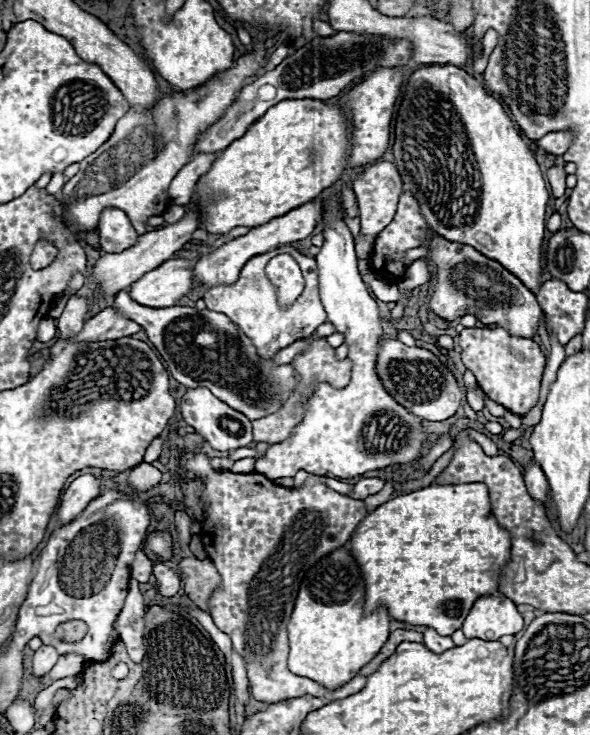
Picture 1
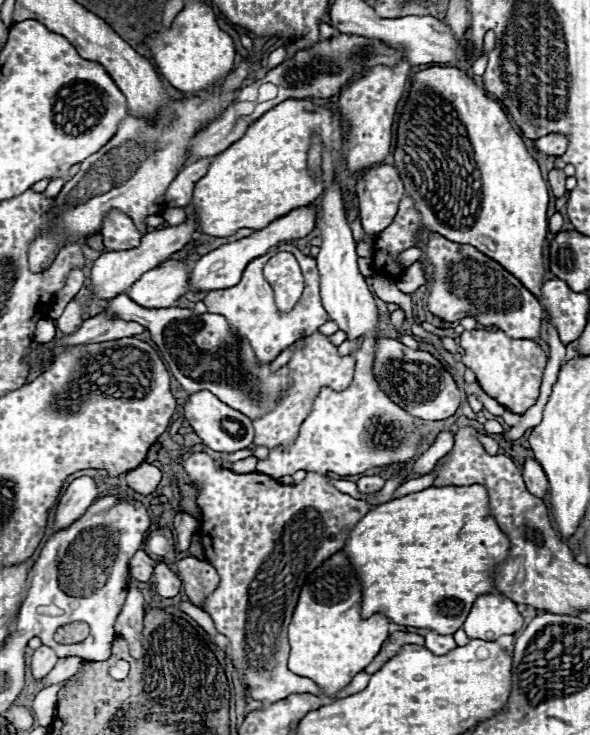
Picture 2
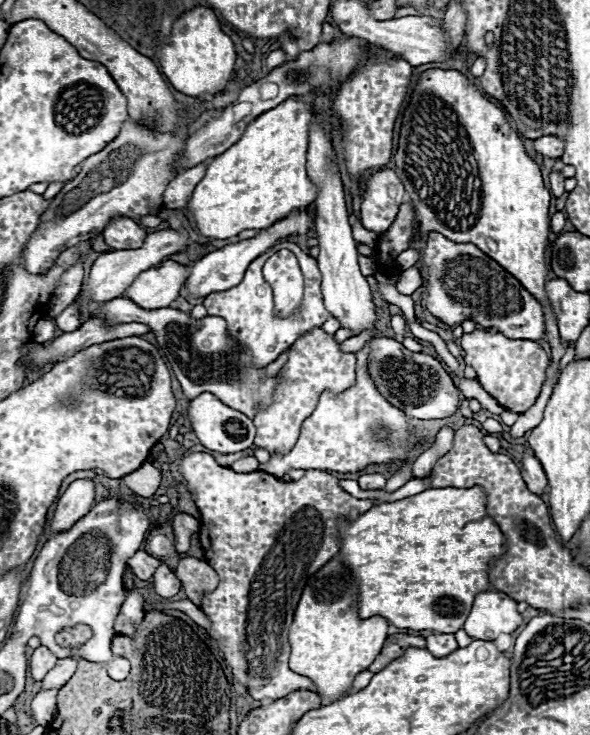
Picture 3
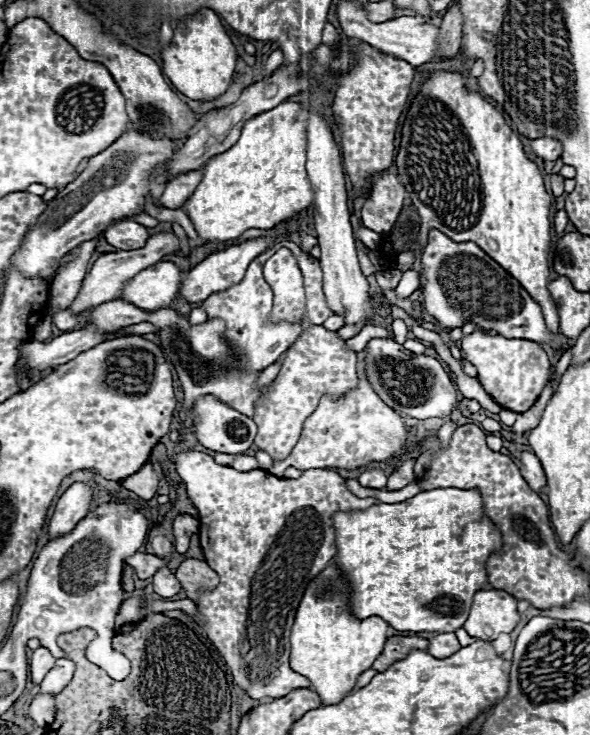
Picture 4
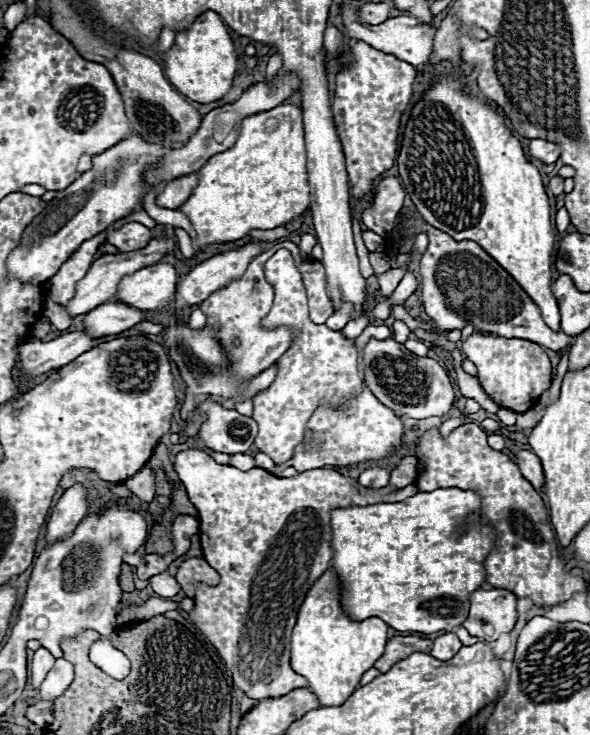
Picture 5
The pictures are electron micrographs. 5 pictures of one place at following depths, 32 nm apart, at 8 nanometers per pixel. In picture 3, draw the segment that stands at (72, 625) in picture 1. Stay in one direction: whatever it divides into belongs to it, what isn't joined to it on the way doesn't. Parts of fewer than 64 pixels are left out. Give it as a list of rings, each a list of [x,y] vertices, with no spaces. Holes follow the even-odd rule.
[[[78,626],[78,628],[70,628],[70,630],[62,630],[56,636],[56,642],[64,648],[80,648],[84,646],[84,642],[90,638],[90,628],[86,626]]]

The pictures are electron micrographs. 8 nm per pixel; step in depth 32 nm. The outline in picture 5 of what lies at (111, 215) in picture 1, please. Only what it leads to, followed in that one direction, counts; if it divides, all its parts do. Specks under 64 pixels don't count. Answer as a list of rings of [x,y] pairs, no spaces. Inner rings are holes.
[[[130,222],[130,224],[124,224],[122,228],[110,232],[108,236],[108,242],[114,244],[120,252],[134,252],[134,250],[142,250],[148,246],[148,242],[152,238],[156,238],[158,234],[150,228],[146,228],[144,224],[138,224],[138,222]]]

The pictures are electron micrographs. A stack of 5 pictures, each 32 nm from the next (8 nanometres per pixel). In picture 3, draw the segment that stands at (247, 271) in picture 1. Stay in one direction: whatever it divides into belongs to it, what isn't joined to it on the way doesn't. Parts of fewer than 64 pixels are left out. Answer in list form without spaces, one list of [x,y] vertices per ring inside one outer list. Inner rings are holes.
[[[280,242],[276,246],[272,246],[266,254],[258,256],[246,270],[244,280],[238,286],[232,286],[230,290],[224,292],[212,292],[210,296],[204,298],[204,308],[208,310],[210,316],[222,316],[228,324],[228,334],[230,338],[234,338],[242,348],[250,350],[252,356],[252,366],[254,368],[264,368],[268,364],[272,364],[282,352],[286,352],[294,340],[298,340],[300,334],[308,332],[310,328],[322,326],[328,320],[328,310],[324,308],[324,300],[322,300],[322,292],[320,292],[320,282],[322,282],[322,274],[318,270],[318,262],[316,258],[308,256],[306,252],[302,252],[294,242]],[[278,248],[290,248],[290,252],[296,254],[302,274],[304,274],[304,302],[300,308],[300,314],[292,316],[292,318],[276,318],[274,312],[274,302],[272,302],[272,288],[266,284],[264,276],[262,276],[262,266],[264,262],[278,252]]]

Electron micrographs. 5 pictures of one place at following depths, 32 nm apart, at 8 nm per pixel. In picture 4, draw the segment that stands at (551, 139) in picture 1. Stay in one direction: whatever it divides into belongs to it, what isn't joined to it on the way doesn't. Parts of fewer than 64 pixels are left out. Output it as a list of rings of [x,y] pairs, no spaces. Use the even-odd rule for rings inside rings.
[[[536,138],[536,140],[532,140],[532,152],[542,160],[554,162],[562,154],[562,144],[558,144],[556,140],[550,140],[550,138]]]

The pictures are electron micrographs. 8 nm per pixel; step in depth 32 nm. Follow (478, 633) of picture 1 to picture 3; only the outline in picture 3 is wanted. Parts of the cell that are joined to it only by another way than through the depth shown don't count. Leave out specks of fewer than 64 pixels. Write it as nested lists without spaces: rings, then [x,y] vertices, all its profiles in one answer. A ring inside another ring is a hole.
[[[480,592],[474,598],[464,630],[476,640],[496,640],[500,634],[512,634],[522,624],[516,604],[518,602],[504,592]]]

